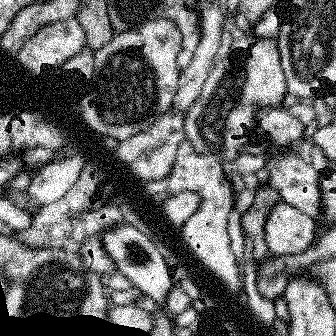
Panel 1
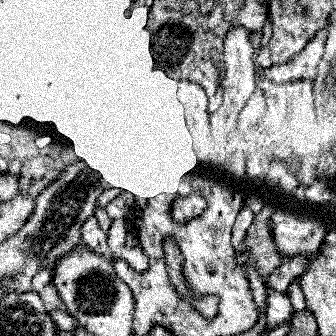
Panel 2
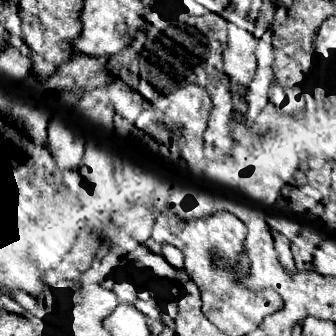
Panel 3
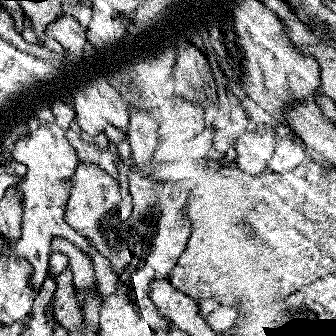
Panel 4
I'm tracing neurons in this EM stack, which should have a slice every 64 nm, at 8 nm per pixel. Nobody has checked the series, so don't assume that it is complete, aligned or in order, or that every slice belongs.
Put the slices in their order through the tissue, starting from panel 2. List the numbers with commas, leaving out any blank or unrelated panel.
2, 1, 3, 4

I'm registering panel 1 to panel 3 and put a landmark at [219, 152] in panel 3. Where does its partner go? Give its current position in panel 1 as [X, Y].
[187, 80]

